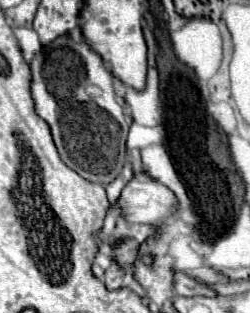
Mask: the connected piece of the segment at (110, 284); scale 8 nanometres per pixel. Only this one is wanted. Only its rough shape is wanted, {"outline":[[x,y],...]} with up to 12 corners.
{"outline":[[113,260],[105,272],[105,286],[109,290],[123,286],[119,272],[123,268]]}

